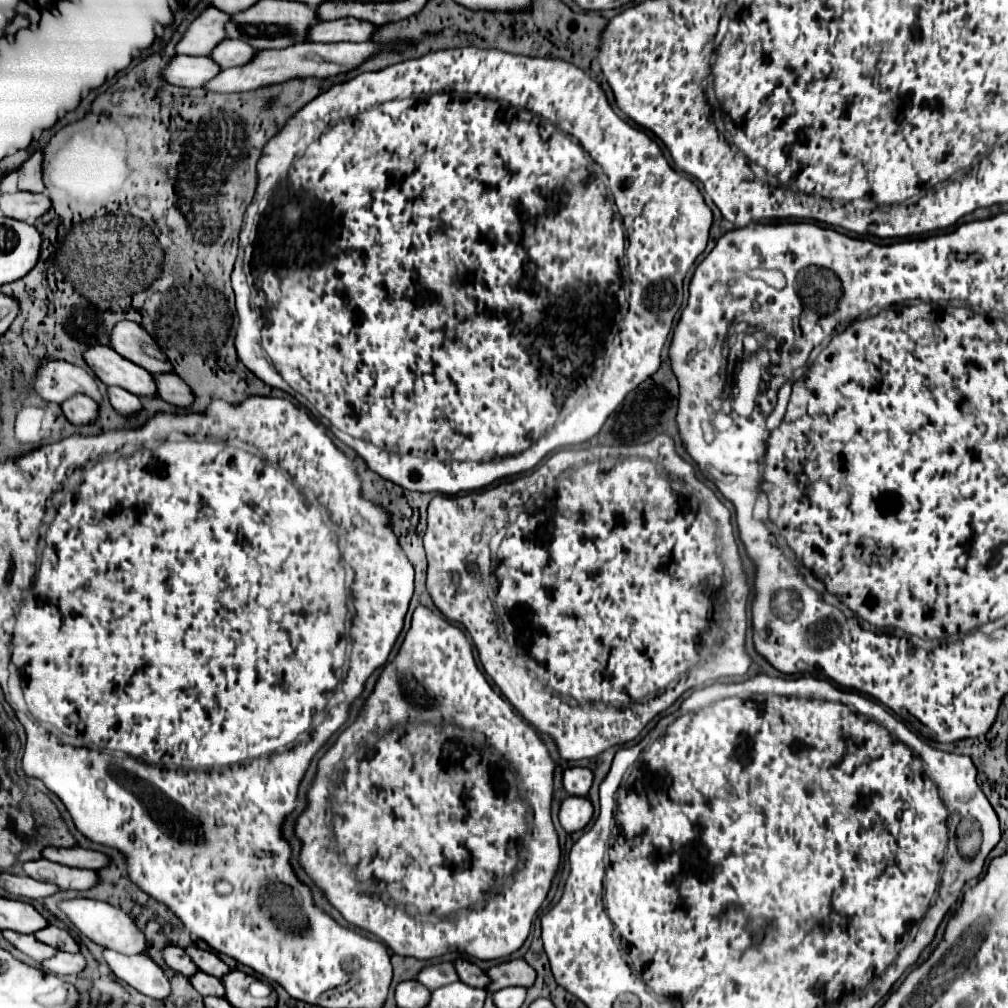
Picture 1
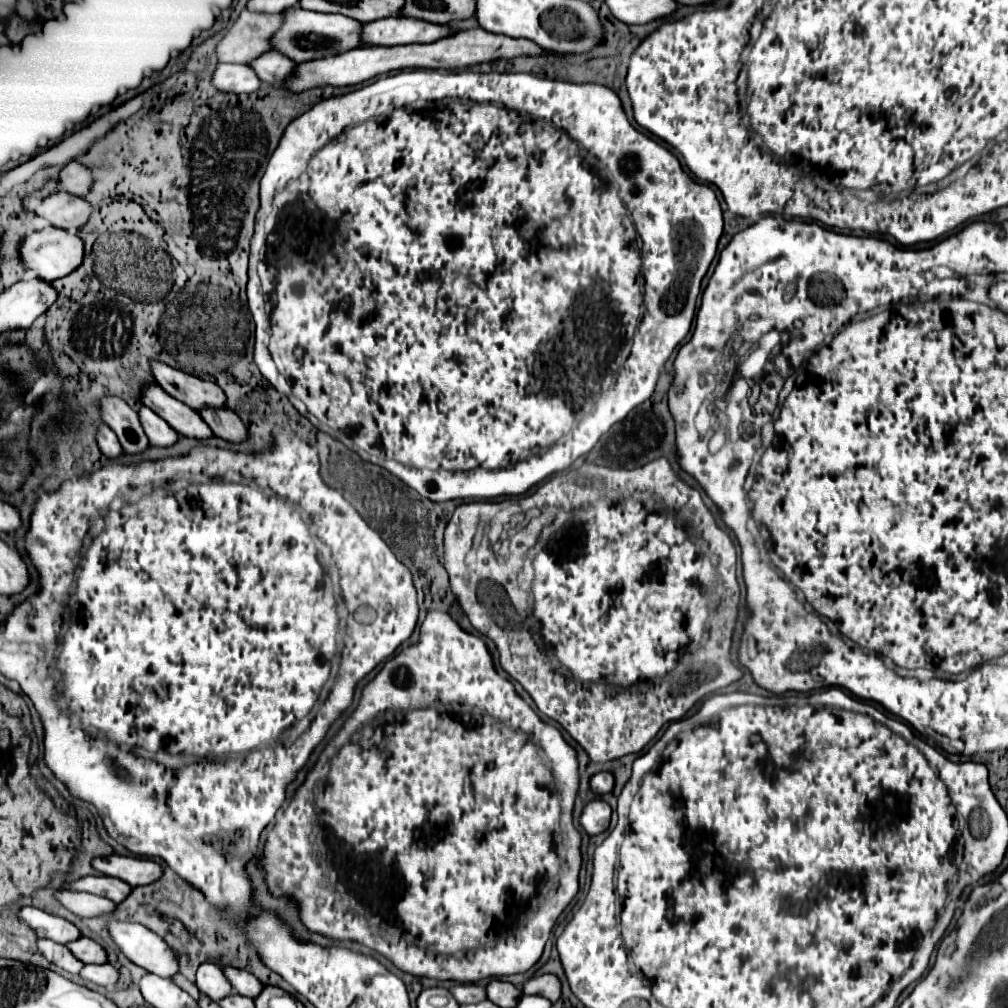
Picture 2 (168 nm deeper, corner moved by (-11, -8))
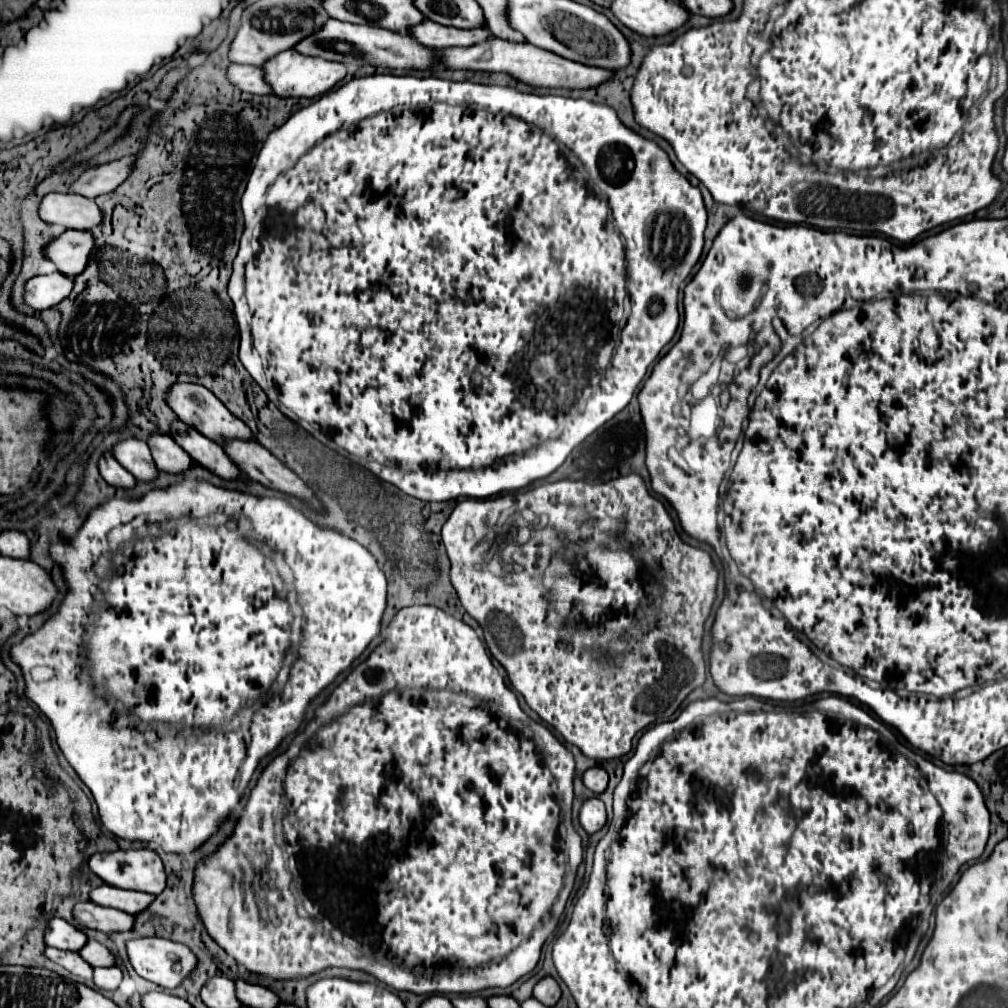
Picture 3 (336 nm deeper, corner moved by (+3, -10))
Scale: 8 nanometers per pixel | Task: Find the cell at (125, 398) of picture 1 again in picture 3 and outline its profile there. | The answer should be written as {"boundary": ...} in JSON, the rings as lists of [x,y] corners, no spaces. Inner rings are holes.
{"boundary":[[[150,432],[146,442],[150,446],[150,452],[152,452],[152,458],[154,458],[158,470],[178,474],[192,466],[192,460],[188,458],[188,454],[168,434]]]}

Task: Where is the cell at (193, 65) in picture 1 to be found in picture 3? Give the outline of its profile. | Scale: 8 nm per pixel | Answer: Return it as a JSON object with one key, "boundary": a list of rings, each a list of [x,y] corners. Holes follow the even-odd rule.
{"boundary":[[[230,64],[226,70],[226,80],[232,86],[238,86],[242,92],[250,94],[268,94],[272,92],[262,82],[262,70],[256,66],[244,66],[244,64]]]}

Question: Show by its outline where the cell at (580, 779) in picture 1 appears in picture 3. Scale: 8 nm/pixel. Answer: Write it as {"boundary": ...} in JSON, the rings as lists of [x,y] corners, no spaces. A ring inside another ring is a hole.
{"boundary":[[[598,766],[586,770],[584,776],[582,776],[582,780],[584,780],[584,786],[586,786],[588,790],[596,792],[596,794],[604,792],[606,786],[608,786],[608,774],[606,774],[602,768],[598,768]]]}

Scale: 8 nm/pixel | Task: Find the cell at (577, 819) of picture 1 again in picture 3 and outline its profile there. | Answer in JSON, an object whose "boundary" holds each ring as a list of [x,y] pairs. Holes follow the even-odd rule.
{"boundary":[[[598,798],[586,800],[586,802],[582,804],[582,808],[580,808],[580,816],[578,816],[578,818],[580,818],[582,828],[584,828],[588,834],[598,832],[598,830],[604,826],[604,822],[606,822],[606,808],[604,808],[602,800],[598,800]]]}

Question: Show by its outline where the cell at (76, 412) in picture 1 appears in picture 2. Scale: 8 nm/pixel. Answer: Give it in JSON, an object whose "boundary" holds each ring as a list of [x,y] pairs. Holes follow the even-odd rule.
{"boundary":[[[102,426],[98,430],[98,446],[106,458],[118,458],[124,454],[124,450],[122,450],[116,434],[110,430],[110,426]]]}

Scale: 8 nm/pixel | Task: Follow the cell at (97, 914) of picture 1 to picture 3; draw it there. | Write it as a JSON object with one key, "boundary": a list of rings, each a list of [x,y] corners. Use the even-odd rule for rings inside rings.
{"boundary":[[[134,938],[126,942],[126,952],[132,968],[146,980],[162,986],[176,988],[182,978],[194,968],[194,954],[176,942],[164,938]]]}

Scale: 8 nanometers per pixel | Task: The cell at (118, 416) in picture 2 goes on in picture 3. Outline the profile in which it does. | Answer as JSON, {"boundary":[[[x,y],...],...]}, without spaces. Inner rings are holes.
{"boundary":[[[122,438],[114,446],[114,458],[138,480],[152,480],[158,474],[158,468],[150,456],[150,448],[144,440]]]}

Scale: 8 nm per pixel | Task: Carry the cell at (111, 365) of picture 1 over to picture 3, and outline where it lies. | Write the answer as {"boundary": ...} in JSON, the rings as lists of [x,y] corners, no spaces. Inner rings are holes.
{"boundary":[[[174,420],[170,424],[170,436],[174,438],[174,442],[178,442],[182,450],[190,454],[194,462],[206,466],[214,474],[228,480],[240,476],[240,470],[230,462],[230,458],[226,458],[226,452],[222,450],[222,446],[212,442],[210,438],[204,438],[204,434],[200,434],[198,430],[186,426],[180,420]]]}

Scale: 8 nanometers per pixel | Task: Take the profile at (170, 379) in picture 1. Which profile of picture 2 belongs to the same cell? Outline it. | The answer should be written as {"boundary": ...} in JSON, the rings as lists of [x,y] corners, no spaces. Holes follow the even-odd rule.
{"boundary":[[[204,408],[200,410],[200,416],[204,418],[204,422],[212,428],[212,432],[218,438],[230,444],[240,444],[250,438],[244,422],[228,408]]]}

